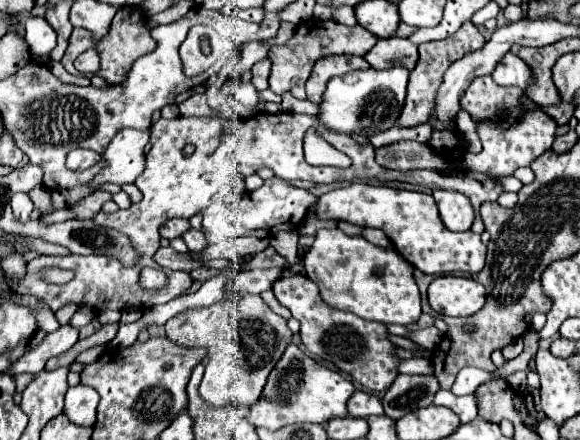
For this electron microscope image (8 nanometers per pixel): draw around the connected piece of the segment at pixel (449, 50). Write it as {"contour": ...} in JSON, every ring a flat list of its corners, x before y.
{"contour":[[468,21,464,23,454,35,442,39,442,41,430,41,430,43,422,43,420,49,420,59,414,67,414,71,410,73,410,81,408,81,408,95,406,95,406,103,404,109,398,117,398,125,400,127,416,127,428,121,428,113,432,113,432,101,434,101,434,91,440,87,442,75,448,69,448,65,452,65,454,61,462,59,464,55,478,51,484,47,484,37,478,33,478,29]]}

